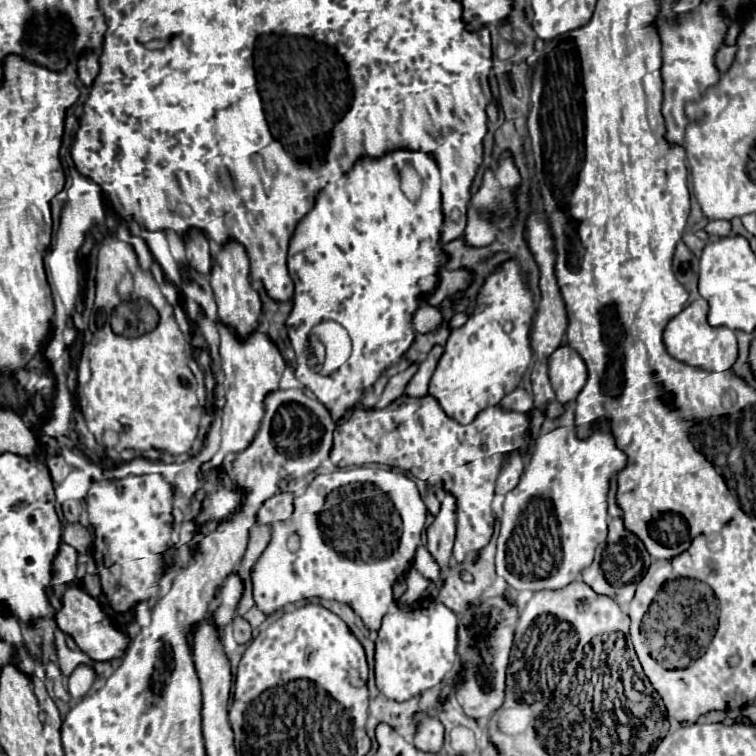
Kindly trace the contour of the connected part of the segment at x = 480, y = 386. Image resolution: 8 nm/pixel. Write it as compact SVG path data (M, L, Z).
M510 260L484 282L468 322L452 330L444 356L430 380L430 394L450 418L456 422L472 422L482 410L496 406L506 394L518 388L532 362L532 314L532 294L524 288L518 262Z

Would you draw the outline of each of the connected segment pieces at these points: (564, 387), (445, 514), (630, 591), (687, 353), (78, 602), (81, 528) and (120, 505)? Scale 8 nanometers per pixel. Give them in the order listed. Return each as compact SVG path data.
M560 346L548 360L548 374L556 400L566 404L578 396L586 384L586 364L570 346Z
M446 494L438 516L428 526L428 542L426 542L428 552L434 556L434 560L440 564L442 570L450 566L454 536L456 536L456 498L452 494Z
M612 518L608 524L608 538L604 544L598 546L594 562L582 570L582 580L598 594L606 594L614 598L620 606L626 608L626 604L634 598L636 584L642 580L650 566L650 554L646 552L642 540L624 528L622 518Z
M704 298L694 300L690 306L686 306L678 316L674 316L666 330L664 330L664 344L666 350L680 362L688 366L696 366L708 372L724 372L730 370L738 358L738 344L736 334L732 330L726 330L724 326L710 326L706 322L708 314L708 302Z
M70 586L66 590L64 600L62 600L62 608L56 614L56 624L60 626L62 632L70 634L74 638L74 642L78 644L78 648L82 652L86 652L94 662L120 660L124 656L128 644L130 644L128 632L118 628L114 624L114 620L104 612L100 602L96 598L92 598L90 594L86 594L84 590L80 590L78 586Z
M64 524L62 530L62 542L70 544L72 548L76 548L78 554L86 554L88 548L92 546L92 532L88 524Z
M160 474L146 476L126 476L118 482L94 482L86 496L88 522L94 528L94 554L98 560L98 574L102 590L108 596L116 612L126 612L128 608L144 602L160 592L158 582L164 576L164 556L166 548L172 546L172 486Z

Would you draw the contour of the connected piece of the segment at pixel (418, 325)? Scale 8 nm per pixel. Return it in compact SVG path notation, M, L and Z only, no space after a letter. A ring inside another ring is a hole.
M424 304L418 308L418 312L414 314L414 320L412 320L416 332L420 334L428 334L428 332L436 332L442 324L444 324L444 312L440 306L430 306L430 304Z

